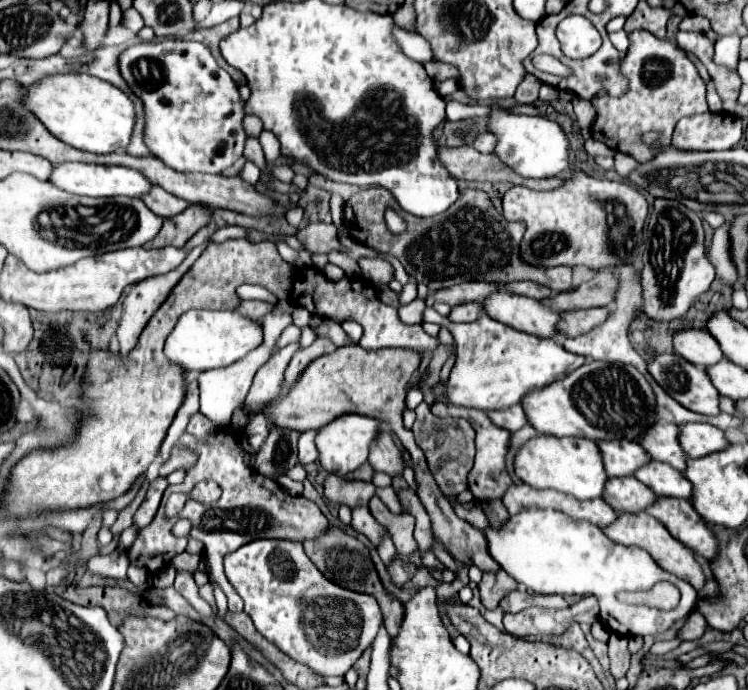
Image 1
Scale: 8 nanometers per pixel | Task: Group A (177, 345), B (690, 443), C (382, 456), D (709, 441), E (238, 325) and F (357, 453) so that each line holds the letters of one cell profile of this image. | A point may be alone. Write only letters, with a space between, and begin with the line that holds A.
A E
B D
C
F

